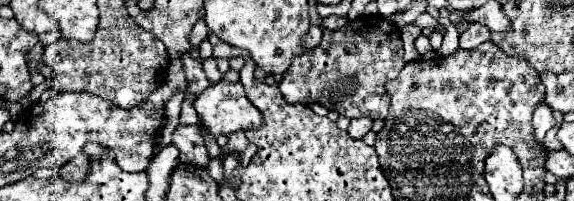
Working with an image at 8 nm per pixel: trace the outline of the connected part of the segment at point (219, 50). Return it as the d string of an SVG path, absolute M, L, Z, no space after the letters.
M210 35L210 43L212 43L212 49L214 49L214 53L212 53L212 57L214 57L214 59L218 59L218 57L226 57L226 59L230 59L230 57L236 57L236 55L242 55L244 59L248 57L248 53L246 53L246 51L236 49L236 47L232 47L232 45L224 43L224 41L222 41L222 39L218 39L216 35Z

